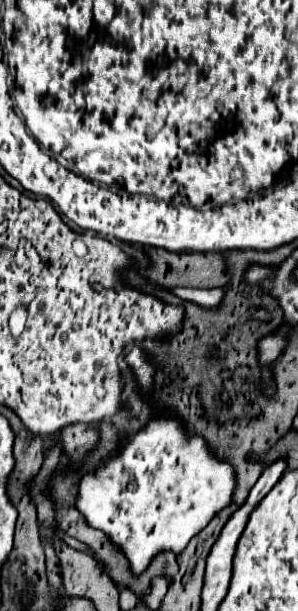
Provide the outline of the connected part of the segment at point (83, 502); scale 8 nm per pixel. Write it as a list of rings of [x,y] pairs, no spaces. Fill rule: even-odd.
[[[162,417],[150,421],[144,431],[134,435],[122,447],[118,457],[110,459],[96,473],[82,477],[76,507],[86,517],[90,527],[104,531],[126,553],[134,573],[140,575],[156,553],[166,549],[180,553],[188,545],[188,541],[208,525],[212,515],[230,505],[232,487],[234,487],[232,469],[226,463],[220,463],[208,451],[204,439],[197,435],[187,436],[179,419]]]

